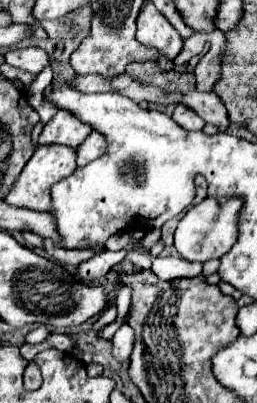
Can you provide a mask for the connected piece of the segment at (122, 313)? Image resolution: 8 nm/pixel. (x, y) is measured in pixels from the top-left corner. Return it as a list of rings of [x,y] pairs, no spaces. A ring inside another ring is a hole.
[[[123,286],[123,288],[118,292],[116,297],[116,308],[117,308],[117,320],[124,318],[130,309],[131,304],[131,290],[128,286]]]

